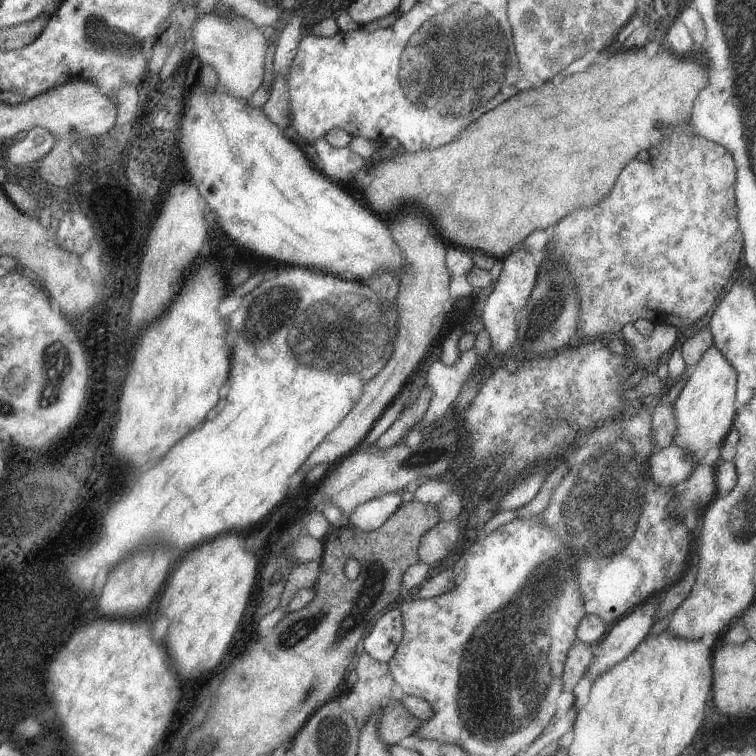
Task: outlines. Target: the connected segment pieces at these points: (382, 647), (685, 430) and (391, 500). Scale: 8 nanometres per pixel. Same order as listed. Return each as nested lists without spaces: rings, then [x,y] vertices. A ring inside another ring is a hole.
[[[398,607],[389,609],[364,638],[364,652],[376,661],[388,663],[403,638],[403,621]]]
[[[713,344],[704,352],[702,359],[696,364],[694,374],[688,378],[680,396],[673,404],[677,434],[676,445],[692,450],[695,464],[706,455],[708,450],[721,447],[733,426],[738,410],[735,408],[737,390],[737,373],[722,352]]]
[[[388,493],[359,505],[346,523],[362,531],[377,530],[402,504],[401,493]]]

